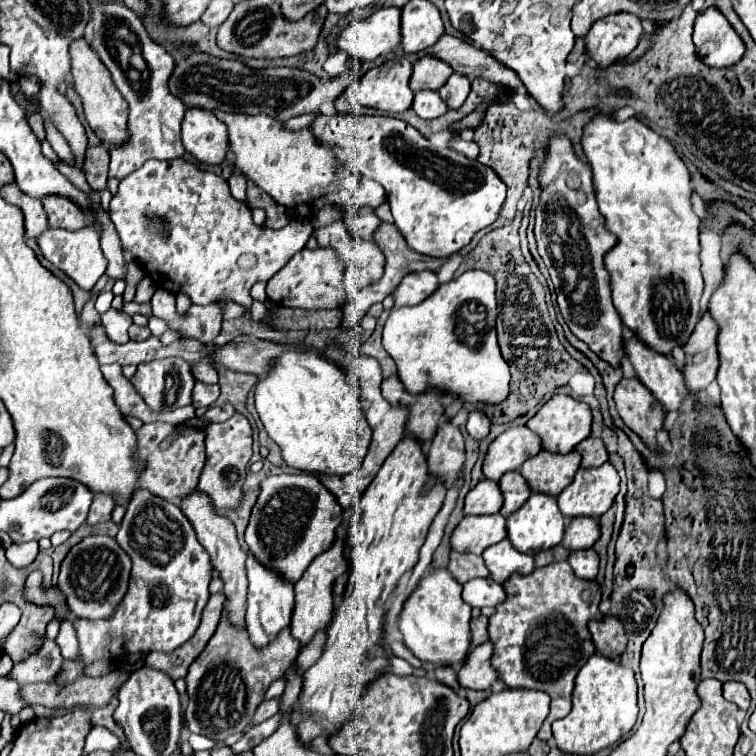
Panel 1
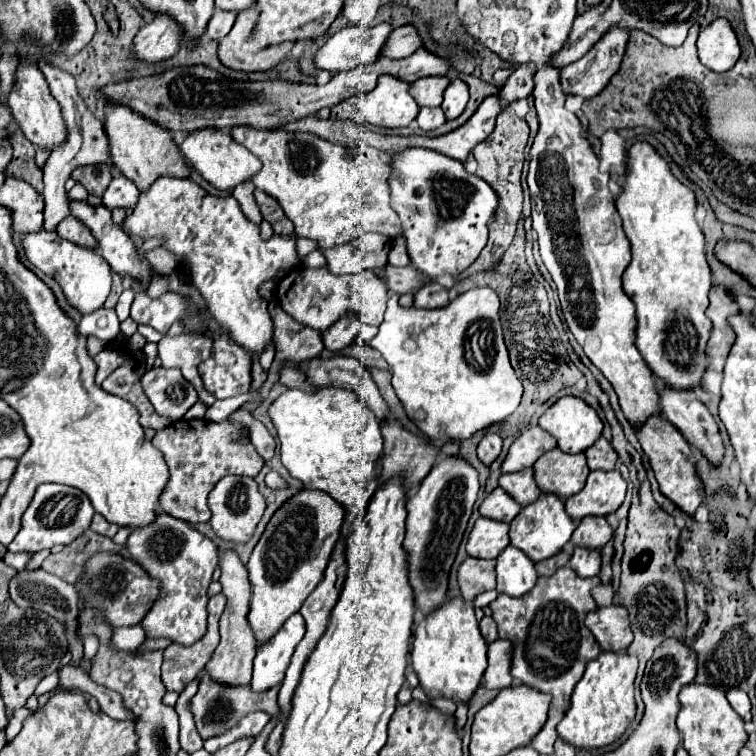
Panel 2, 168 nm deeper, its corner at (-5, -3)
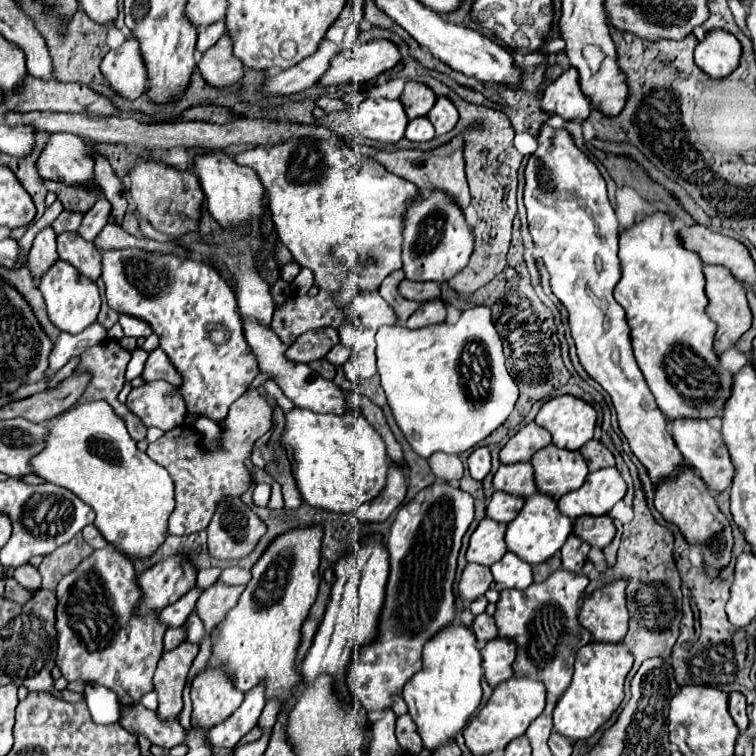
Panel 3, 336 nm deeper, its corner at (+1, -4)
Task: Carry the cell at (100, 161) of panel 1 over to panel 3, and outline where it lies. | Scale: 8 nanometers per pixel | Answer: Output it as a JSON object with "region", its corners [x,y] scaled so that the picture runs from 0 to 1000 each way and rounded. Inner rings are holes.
{"region":[[[57,235],[57,243],[62,251],[75,257],[75,262],[83,267],[86,278],[115,280],[126,270],[126,265],[136,259],[136,254],[131,254],[128,246],[89,246],[89,243],[81,243],[73,238],[60,238],[60,235]]]}

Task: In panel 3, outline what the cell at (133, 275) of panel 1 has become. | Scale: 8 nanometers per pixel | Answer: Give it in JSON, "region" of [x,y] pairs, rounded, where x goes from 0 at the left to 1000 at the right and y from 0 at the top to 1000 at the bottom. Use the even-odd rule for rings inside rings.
{"region":[[[160,415],[157,418],[157,429],[163,431],[163,439],[165,444],[200,444],[202,442],[202,434],[200,429],[194,429],[192,423],[181,421],[181,418],[171,418],[171,415]]]}

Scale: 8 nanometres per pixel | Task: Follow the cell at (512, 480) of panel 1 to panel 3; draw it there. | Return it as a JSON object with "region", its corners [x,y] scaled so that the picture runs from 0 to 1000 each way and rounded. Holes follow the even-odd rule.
{"region":[[[700,611],[660,616],[652,632],[652,646],[689,659],[705,656],[710,651],[705,638],[705,616]]]}

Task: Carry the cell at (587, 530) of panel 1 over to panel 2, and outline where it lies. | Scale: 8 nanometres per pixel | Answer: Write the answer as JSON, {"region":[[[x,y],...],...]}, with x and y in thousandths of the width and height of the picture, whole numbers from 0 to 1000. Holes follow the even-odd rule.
{"region":[[[779,681],[761,700],[755,718],[776,726],[798,726],[798,721],[811,710],[811,700],[800,684]]]}

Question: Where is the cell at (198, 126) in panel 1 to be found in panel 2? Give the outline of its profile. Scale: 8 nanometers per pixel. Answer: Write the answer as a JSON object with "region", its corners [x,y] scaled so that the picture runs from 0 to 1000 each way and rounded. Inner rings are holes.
{"region":[[[263,171],[247,179],[247,184],[239,192],[239,202],[247,208],[247,213],[266,229],[271,239],[276,239],[290,253],[311,250],[313,245],[332,239],[335,231],[343,226],[345,216],[332,200],[319,194],[306,184],[303,176],[295,176],[292,171]]]}

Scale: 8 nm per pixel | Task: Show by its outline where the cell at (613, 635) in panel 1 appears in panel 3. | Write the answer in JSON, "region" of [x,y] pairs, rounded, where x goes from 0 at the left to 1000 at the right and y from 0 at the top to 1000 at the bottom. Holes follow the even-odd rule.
{"region":[[[824,767],[787,780],[766,807],[766,825],[782,836],[787,849],[824,849],[829,820]]]}

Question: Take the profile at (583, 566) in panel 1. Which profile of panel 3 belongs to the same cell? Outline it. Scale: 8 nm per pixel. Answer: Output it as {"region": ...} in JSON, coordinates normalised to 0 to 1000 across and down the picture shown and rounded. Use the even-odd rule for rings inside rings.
{"region":[[[755,706],[750,712],[750,717],[745,720],[745,725],[742,725],[742,746],[745,746],[745,751],[753,754],[753,757],[766,759],[771,754],[771,746],[776,741],[779,728],[782,728],[779,720],[774,720],[761,706]]]}

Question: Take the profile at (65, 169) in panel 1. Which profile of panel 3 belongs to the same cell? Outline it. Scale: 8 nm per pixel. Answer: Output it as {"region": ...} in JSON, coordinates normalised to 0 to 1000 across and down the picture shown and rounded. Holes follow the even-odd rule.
{"region":[[[83,278],[78,283],[78,288],[70,294],[73,299],[73,307],[81,310],[86,304],[102,304],[107,299],[107,291],[110,291],[110,280],[97,280],[97,278]]]}

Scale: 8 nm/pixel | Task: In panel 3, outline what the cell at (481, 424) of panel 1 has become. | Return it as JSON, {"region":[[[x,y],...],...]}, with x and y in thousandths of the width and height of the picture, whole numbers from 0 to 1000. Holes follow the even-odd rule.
{"region":[[[634,590],[623,598],[623,603],[618,606],[618,616],[620,616],[620,624],[628,635],[639,635],[647,622],[649,622],[649,601],[647,601],[647,593],[644,590]]]}

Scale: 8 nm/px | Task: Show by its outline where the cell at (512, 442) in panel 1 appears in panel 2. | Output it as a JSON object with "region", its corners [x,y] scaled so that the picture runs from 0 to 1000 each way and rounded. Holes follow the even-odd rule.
{"region":[[[708,562],[708,565],[697,567],[694,573],[689,573],[679,583],[679,589],[665,610],[663,623],[679,626],[679,623],[689,623],[694,618],[702,618],[718,599],[729,597],[731,591],[737,591],[734,578],[724,570],[718,570],[713,562]]]}

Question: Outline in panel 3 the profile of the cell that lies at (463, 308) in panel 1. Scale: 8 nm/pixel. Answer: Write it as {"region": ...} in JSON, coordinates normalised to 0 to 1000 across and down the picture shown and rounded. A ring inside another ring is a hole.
{"region":[[[639,402],[612,410],[604,429],[583,426],[554,437],[541,437],[530,429],[504,431],[496,452],[499,489],[520,553],[544,593],[560,606],[567,606],[578,595],[591,601],[610,601],[620,595],[623,590],[644,579],[652,569],[657,569],[673,553],[684,532],[687,516],[668,487],[665,452],[657,442],[657,434],[652,431],[649,410]]]}

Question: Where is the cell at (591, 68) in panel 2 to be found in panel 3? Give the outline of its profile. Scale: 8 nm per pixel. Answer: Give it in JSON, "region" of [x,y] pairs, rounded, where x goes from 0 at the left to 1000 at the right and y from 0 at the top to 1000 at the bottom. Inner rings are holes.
{"region":[[[758,87],[721,116],[716,143],[724,151],[739,151],[747,159],[774,159],[779,153],[782,135],[779,127],[771,124],[766,114],[766,98]]]}

